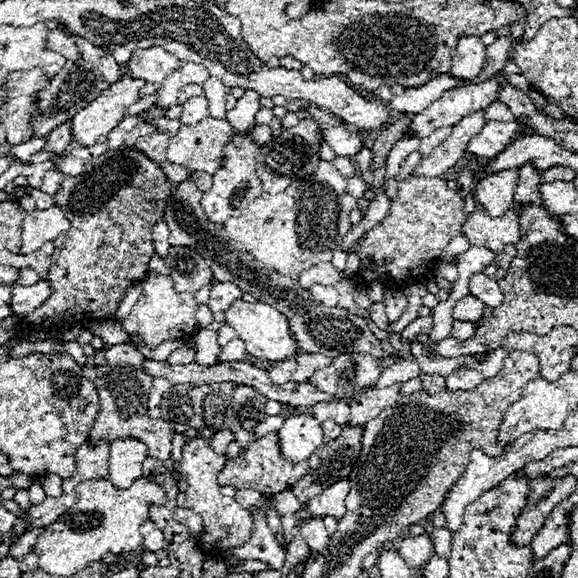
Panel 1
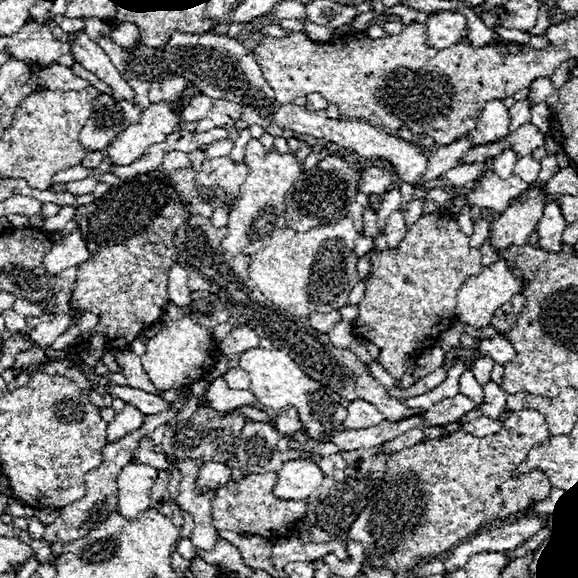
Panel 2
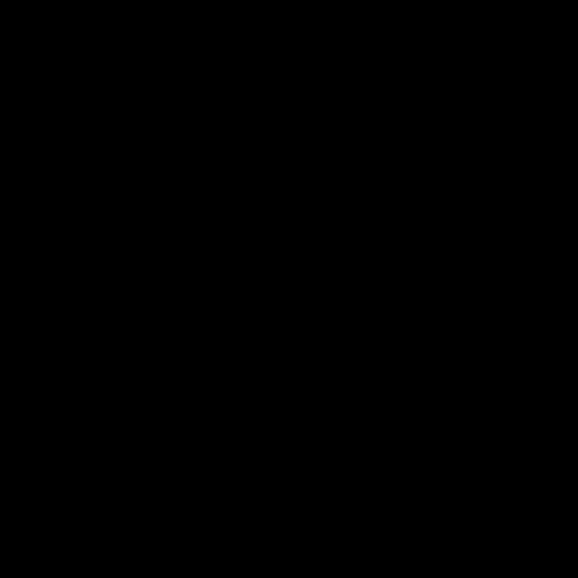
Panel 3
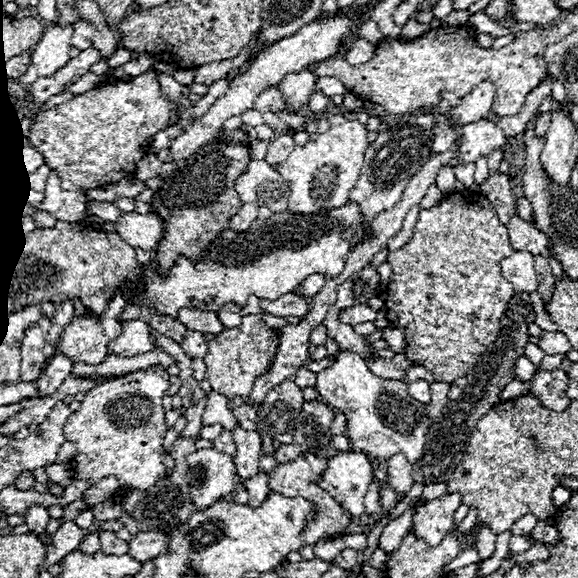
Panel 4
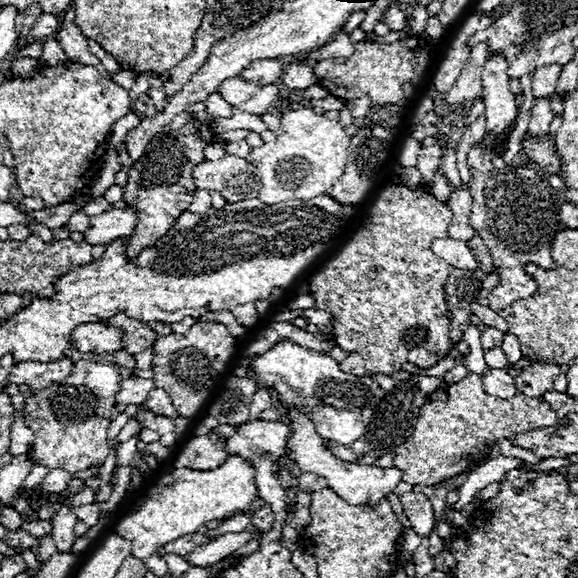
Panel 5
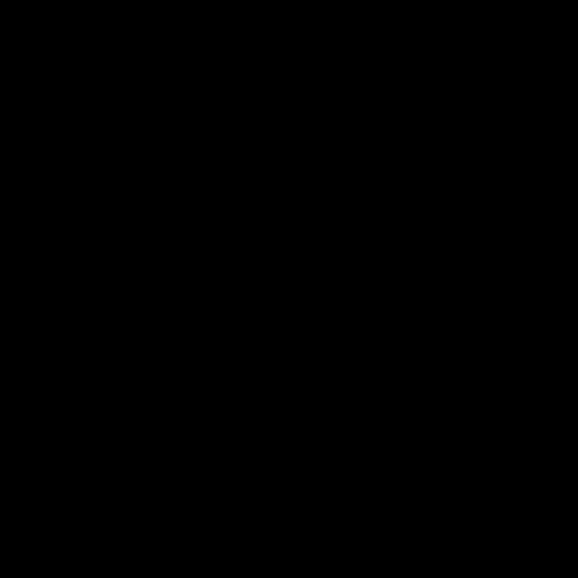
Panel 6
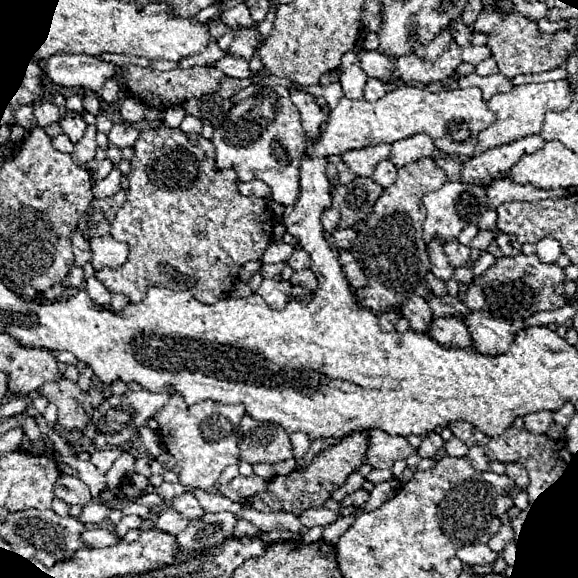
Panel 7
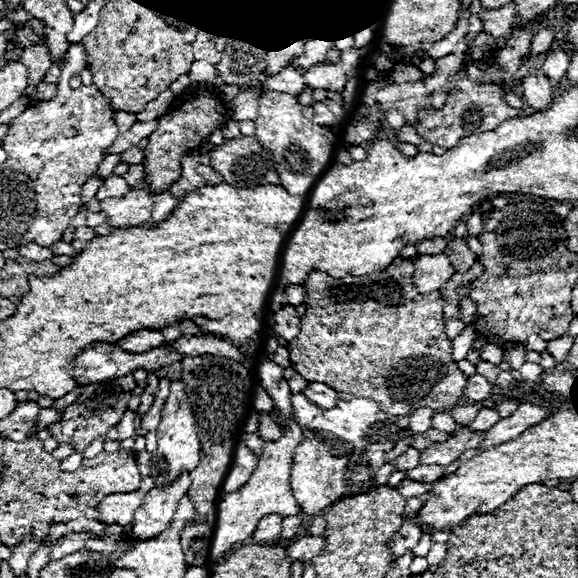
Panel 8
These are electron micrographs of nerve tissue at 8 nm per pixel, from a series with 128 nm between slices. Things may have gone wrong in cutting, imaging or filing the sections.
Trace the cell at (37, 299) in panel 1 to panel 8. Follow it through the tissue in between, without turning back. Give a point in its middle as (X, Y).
(142, 341)

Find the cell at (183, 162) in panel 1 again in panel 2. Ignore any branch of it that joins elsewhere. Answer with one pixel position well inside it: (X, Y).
(222, 173)

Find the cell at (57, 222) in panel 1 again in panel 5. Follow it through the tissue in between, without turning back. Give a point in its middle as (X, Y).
(118, 224)

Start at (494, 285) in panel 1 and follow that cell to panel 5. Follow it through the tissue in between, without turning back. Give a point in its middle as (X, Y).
(493, 337)

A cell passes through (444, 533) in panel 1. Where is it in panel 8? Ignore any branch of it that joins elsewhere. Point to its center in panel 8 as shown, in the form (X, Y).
(409, 489)

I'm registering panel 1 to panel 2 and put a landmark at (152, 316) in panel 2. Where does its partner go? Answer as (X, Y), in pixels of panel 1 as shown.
(139, 279)

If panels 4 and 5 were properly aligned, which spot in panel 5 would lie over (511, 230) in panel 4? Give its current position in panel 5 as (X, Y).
(451, 213)

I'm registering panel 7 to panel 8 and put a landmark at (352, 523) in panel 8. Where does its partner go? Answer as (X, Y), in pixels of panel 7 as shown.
(303, 55)

